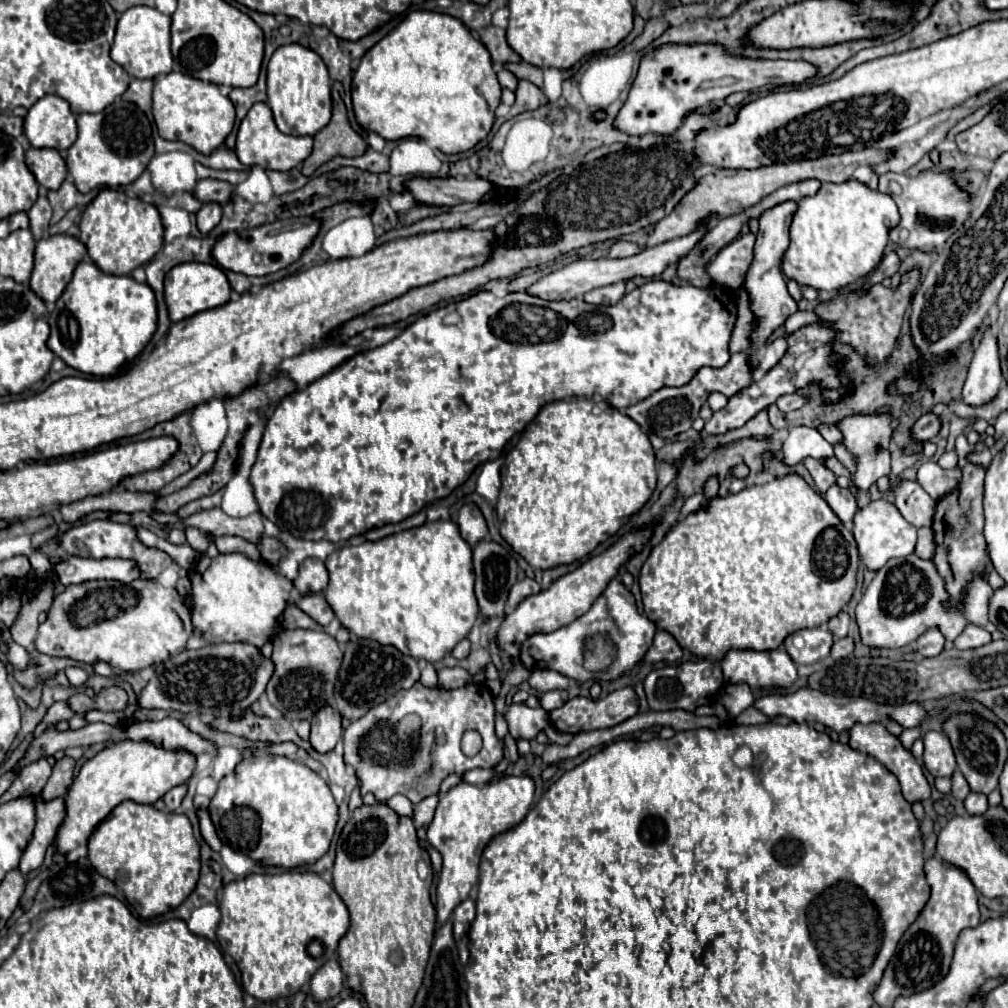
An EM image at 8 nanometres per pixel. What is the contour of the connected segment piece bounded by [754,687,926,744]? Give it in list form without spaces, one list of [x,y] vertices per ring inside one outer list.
[[[800,687],[794,693],[788,695],[762,695],[754,701],[754,707],[758,711],[762,711],[764,715],[784,715],[788,719],[794,719],[796,723],[802,721],[810,721],[810,723],[822,723],[830,729],[834,729],[836,733],[840,733],[840,741],[842,744],[848,744],[849,733],[846,729],[850,729],[856,723],[872,723],[872,721],[880,721],[882,717],[892,717],[896,719],[902,727],[916,727],[922,723],[922,719],[926,717],[926,709],[920,703],[906,703],[906,705],[878,705],[874,701],[862,699],[862,697],[834,697],[834,695],[824,695],[822,691],[810,689],[810,687]]]

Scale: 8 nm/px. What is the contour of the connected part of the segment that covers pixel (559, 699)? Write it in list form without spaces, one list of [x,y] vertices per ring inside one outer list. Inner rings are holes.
[[[546,691],[540,697],[540,707],[550,711],[550,709],[556,709],[556,707],[562,707],[566,701],[568,701],[568,693],[566,691]]]

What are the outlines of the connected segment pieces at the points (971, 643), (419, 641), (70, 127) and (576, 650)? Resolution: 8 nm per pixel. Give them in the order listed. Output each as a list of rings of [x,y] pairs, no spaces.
[[[968,623],[966,629],[962,631],[962,635],[956,637],[954,645],[956,645],[956,649],[976,649],[976,647],[982,647],[982,645],[986,645],[990,641],[992,641],[992,637],[984,627]]]
[[[426,521],[420,527],[382,537],[378,541],[344,545],[328,555],[326,569],[330,573],[330,583],[324,591],[324,597],[342,625],[356,637],[392,645],[414,659],[426,659],[430,663],[440,661],[470,633],[478,617],[472,579],[472,549],[462,539],[458,525],[452,521]]]
[[[46,95],[28,109],[24,135],[34,149],[52,147],[66,151],[76,141],[76,115],[62,97]]]
[[[580,617],[574,623],[570,623],[566,627],[560,627],[556,631],[552,631],[552,633],[546,633],[546,635],[538,633],[538,635],[528,637],[524,641],[524,647],[522,647],[522,653],[520,653],[520,661],[530,671],[536,671],[536,669],[554,669],[554,671],[564,673],[570,679],[588,681],[588,679],[596,677],[596,673],[584,669],[584,645],[586,645],[586,637],[588,635],[582,633],[582,617]]]

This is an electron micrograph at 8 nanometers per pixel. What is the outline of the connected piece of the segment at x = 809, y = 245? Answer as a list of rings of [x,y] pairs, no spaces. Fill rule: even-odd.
[[[850,179],[844,183],[824,183],[820,191],[812,197],[798,201],[798,209],[790,227],[790,247],[782,259],[782,271],[786,277],[798,281],[800,285],[810,285],[816,291],[838,291],[850,283],[864,279],[870,271],[876,269],[884,255],[888,243],[888,233],[900,221],[898,207],[890,195],[870,189],[868,185]]]

